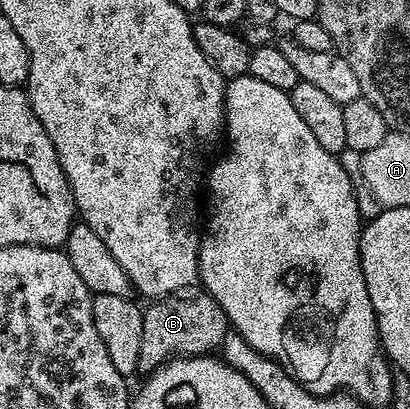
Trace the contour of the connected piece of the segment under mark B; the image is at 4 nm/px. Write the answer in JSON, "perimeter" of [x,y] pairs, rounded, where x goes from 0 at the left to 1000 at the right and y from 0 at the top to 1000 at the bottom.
{"perimeter":[[[437,716],[361,738],[349,751],[349,802],[344,804],[344,873],[339,907],[366,912],[398,895],[410,878],[510,868],[541,851],[559,792],[539,746],[502,716]]]}

